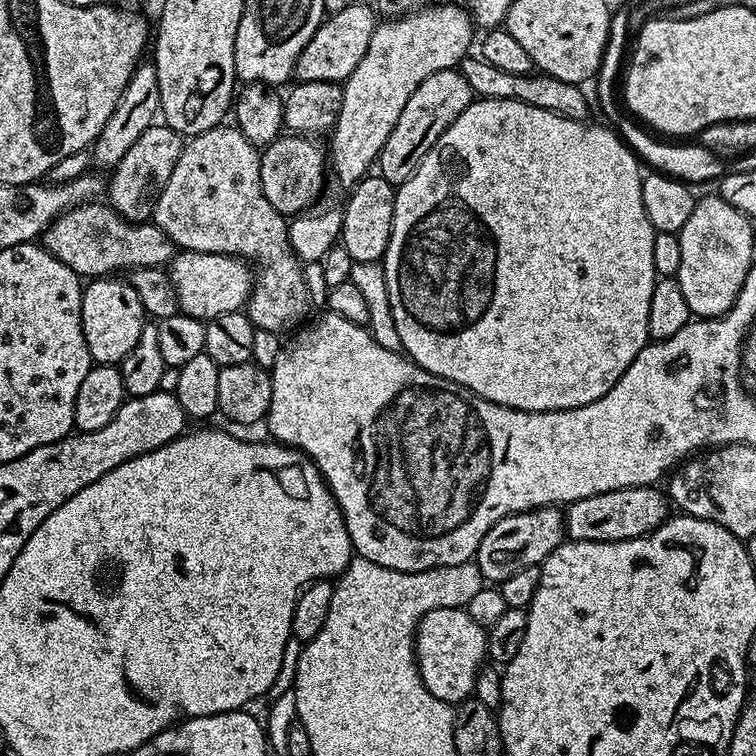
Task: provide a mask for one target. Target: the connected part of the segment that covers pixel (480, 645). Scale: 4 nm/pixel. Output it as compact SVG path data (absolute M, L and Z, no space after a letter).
M439 608L430 610L418 622L416 627L416 665L422 674L422 682L434 698L450 705L461 704L469 699L475 690L475 682L480 669L485 667L488 654L488 634L464 608Z

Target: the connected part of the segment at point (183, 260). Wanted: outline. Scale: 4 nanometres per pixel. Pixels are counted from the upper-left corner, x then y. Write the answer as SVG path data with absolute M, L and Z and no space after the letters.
M180 250L172 258L170 275L179 311L205 322L218 318L218 314L241 311L252 295L254 272L249 261L239 256Z

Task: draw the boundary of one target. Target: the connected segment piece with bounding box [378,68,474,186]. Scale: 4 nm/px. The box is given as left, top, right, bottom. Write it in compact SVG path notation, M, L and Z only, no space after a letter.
M456 68L438 70L426 78L410 94L410 102L406 102L406 107L402 109L402 114L398 117L398 122L394 130L390 130L390 138L386 138L386 146L382 146L378 161L378 175L386 178L393 186L399 186L413 176L416 167L422 162L422 158L442 138L442 134L470 106L474 99L474 94L470 90L470 82L462 78L462 74Z

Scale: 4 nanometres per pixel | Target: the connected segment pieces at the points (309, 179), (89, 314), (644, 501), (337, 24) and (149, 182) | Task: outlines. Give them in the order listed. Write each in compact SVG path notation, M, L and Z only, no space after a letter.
M281 134L273 144L260 152L262 190L270 206L274 206L274 210L281 212L285 218L295 218L319 201L316 199L324 188L324 172L326 176L326 152L316 143L315 139L307 136Z
M92 278L83 285L82 291L82 330L86 338L86 346L96 364L119 365L130 350L138 342L138 334L142 334L146 323L146 313L142 306L142 298L138 298L138 290L127 279L114 280L118 278Z
M634 486L622 490L610 490L594 494L590 498L575 500L567 505L564 512L564 531L569 540L589 540L590 542L618 542L650 534L661 528L669 519L670 501L656 486Z
M357 2L354 6L346 6L346 10L333 12L324 19L298 56L295 79L340 84L350 74L354 74L354 66L358 66L358 62L362 62L362 57L366 55L366 46L370 46L370 38L378 23L377 13L369 5L368 8L364 2Z
M157 122L150 125L146 134L142 134L142 138L138 138L138 142L134 142L134 146L130 146L130 150L126 150L115 168L111 169L112 181L109 179L106 184L106 200L112 209L133 222L151 221L158 198L166 182L170 182L174 166L178 166L185 143L185 137L167 124Z

